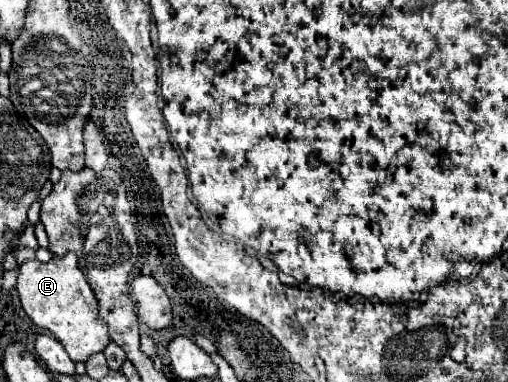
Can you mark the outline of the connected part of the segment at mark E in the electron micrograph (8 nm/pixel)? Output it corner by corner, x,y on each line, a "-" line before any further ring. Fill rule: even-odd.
70,251
62,257
50,259
48,263
40,263
38,259
24,261
18,267
16,289
32,323
54,333
72,361
86,361
92,353
100,353
108,345
108,329
104,329
104,323
98,321
98,303
84,273
78,267
76,253

